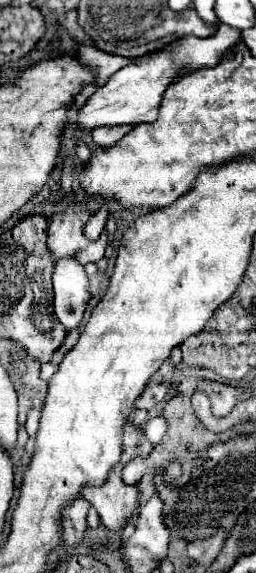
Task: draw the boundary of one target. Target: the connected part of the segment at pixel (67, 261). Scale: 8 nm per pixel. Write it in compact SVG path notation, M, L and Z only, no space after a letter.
M64 258L54 268L54 312L66 330L78 328L90 300L88 276L76 258Z

